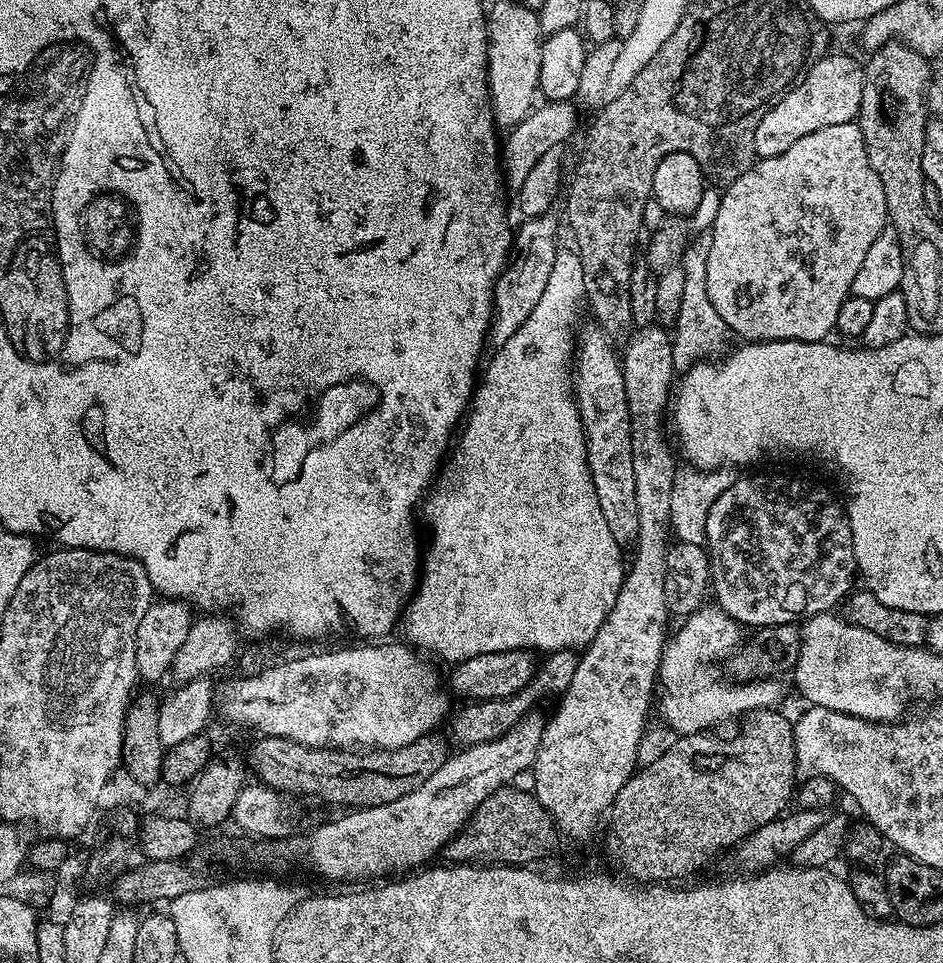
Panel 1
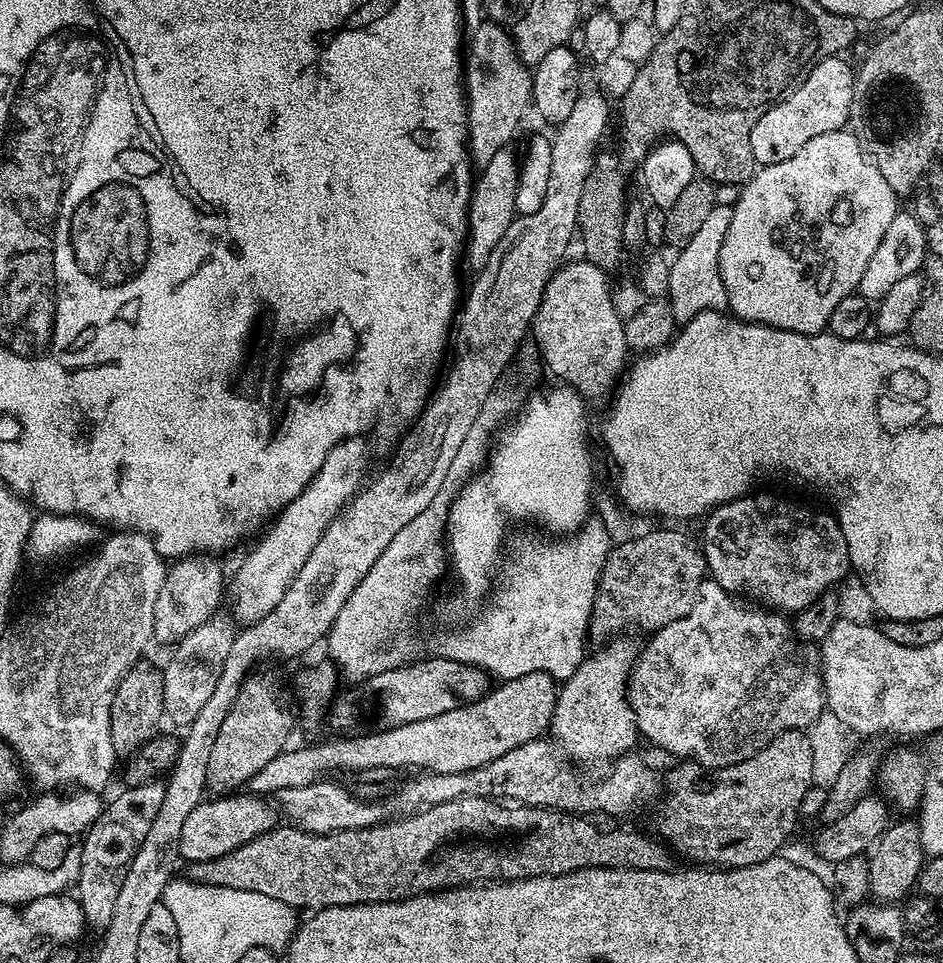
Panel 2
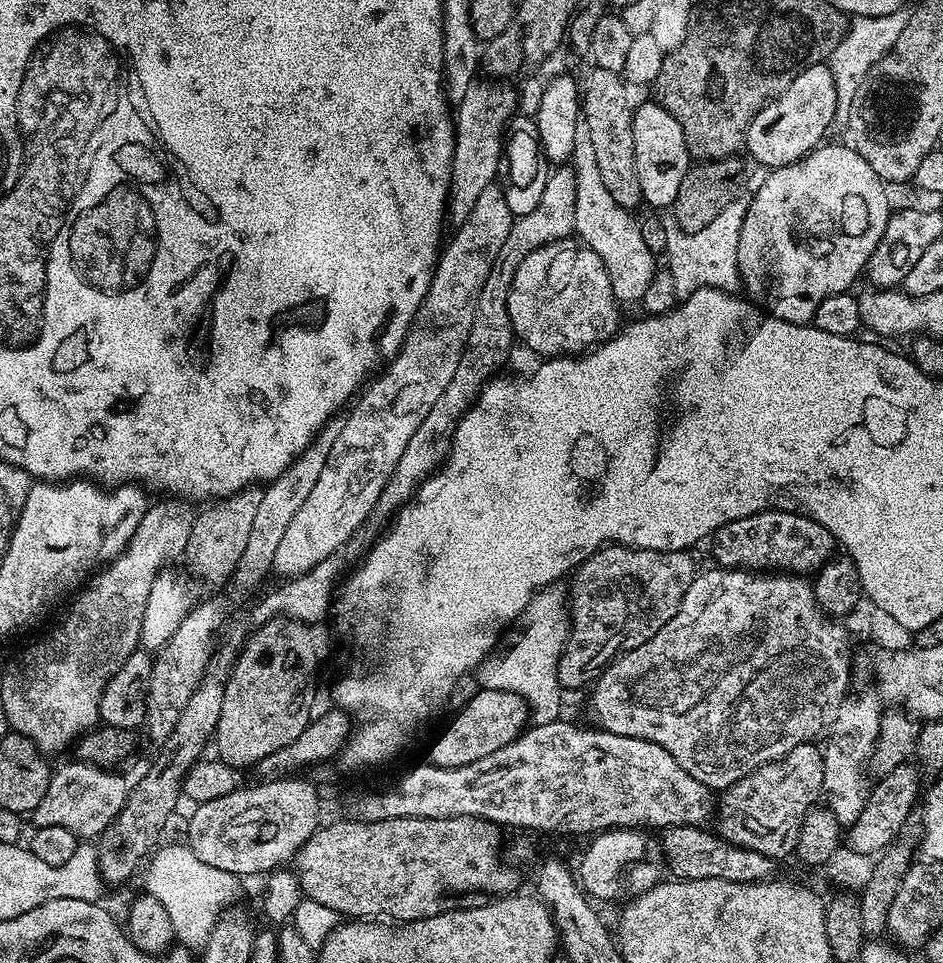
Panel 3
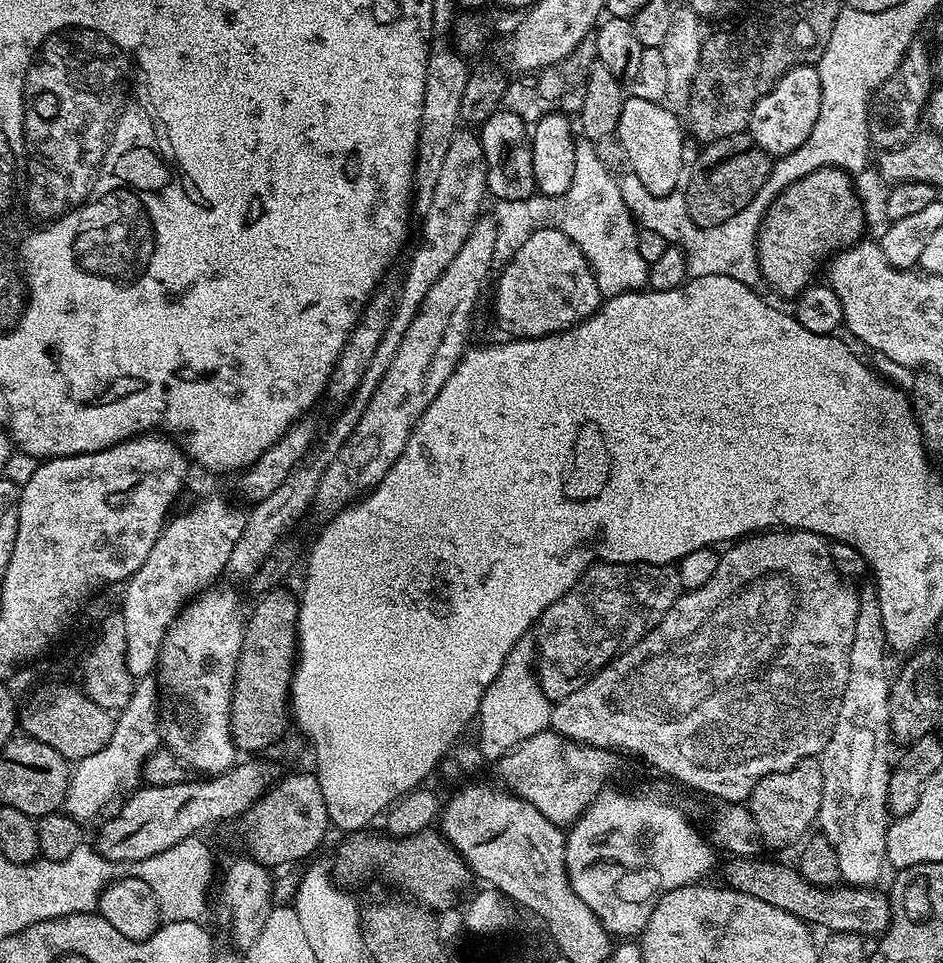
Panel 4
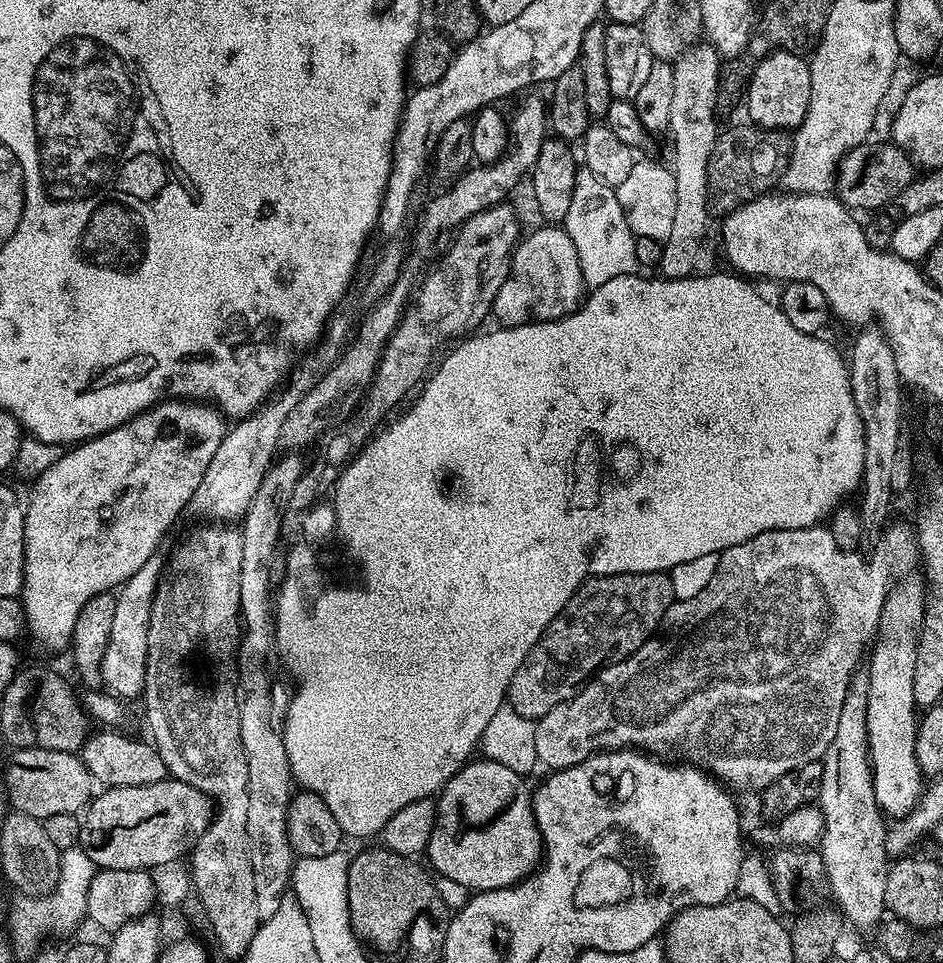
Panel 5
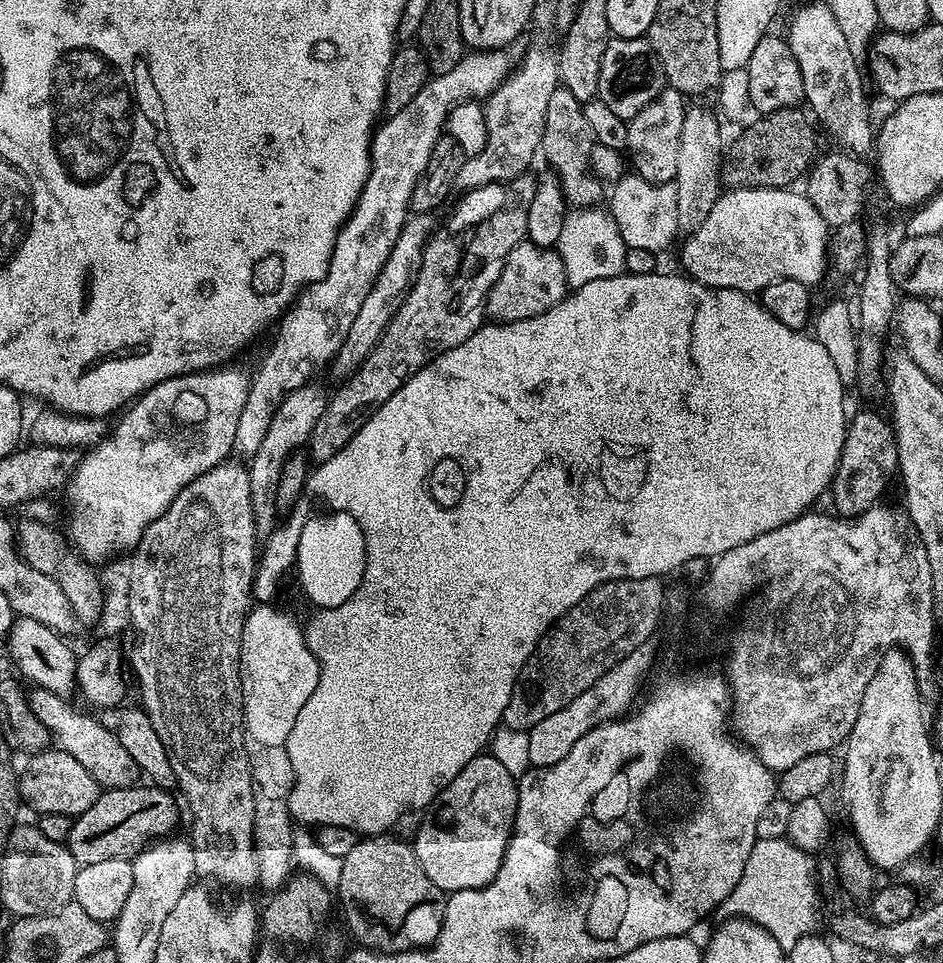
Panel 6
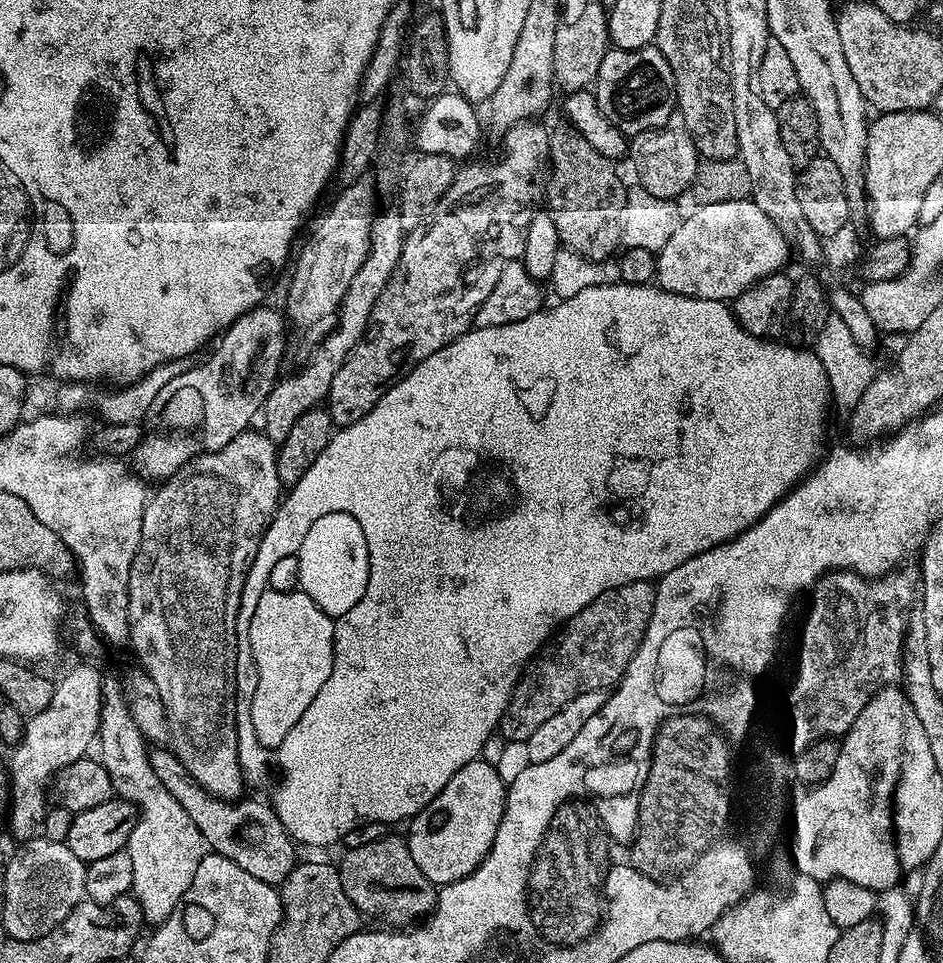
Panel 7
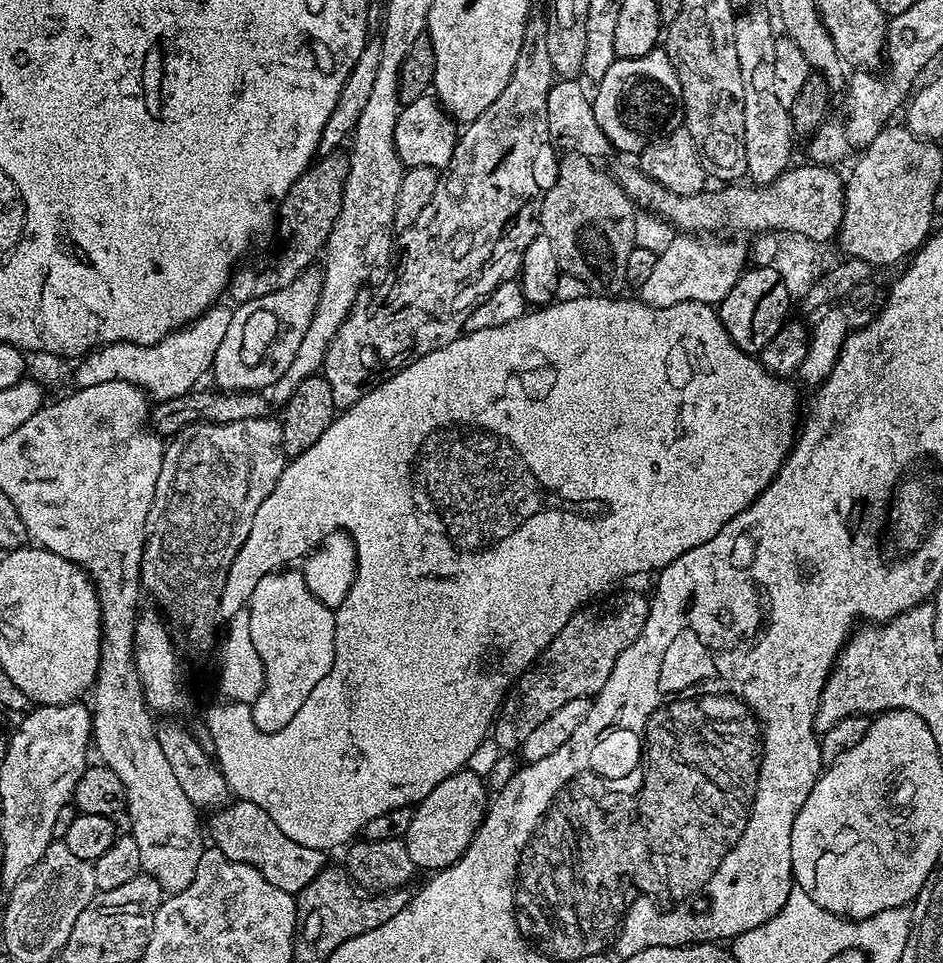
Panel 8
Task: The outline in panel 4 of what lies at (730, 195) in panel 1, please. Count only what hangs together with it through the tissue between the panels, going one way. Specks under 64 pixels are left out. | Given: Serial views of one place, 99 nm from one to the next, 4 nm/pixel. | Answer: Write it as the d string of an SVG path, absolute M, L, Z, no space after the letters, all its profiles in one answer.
M841 168L814 170L814 174L806 174L806 178L791 184L768 207L768 212L760 223L760 231L756 233L756 257L765 285L768 283L774 291L795 298L803 288L813 283L815 276L812 275L820 263L823 265L833 254L852 247L863 237L860 235L864 232L864 208L856 197L856 188L852 185L852 180L853 177Z

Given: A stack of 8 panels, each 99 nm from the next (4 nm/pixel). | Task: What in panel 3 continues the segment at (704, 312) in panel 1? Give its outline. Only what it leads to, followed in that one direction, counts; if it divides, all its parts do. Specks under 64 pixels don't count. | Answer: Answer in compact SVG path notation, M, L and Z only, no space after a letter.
M737 191L734 202L714 218L714 222L701 224L695 230L683 232L675 222L665 223L666 230L666 266L674 277L674 290L677 297L694 294L694 290L717 288L733 294L741 291L740 271L738 270L738 238L742 222L746 222L749 193Z

